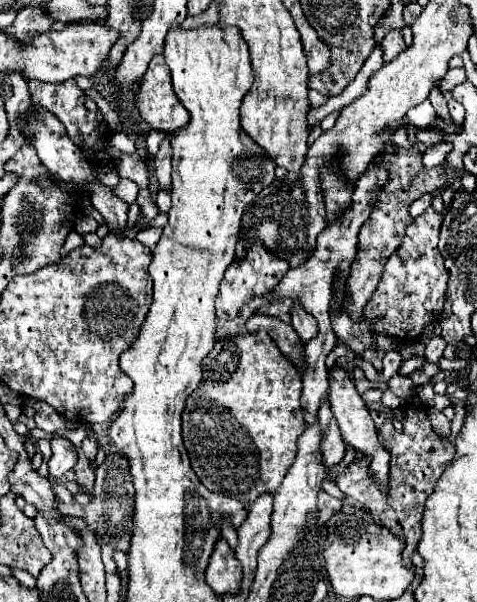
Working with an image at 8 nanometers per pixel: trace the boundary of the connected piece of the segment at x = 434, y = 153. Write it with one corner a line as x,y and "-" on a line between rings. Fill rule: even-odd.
431,147
423,155
423,167
441,165
445,161
445,157
447,157
447,149
443,149
443,147

